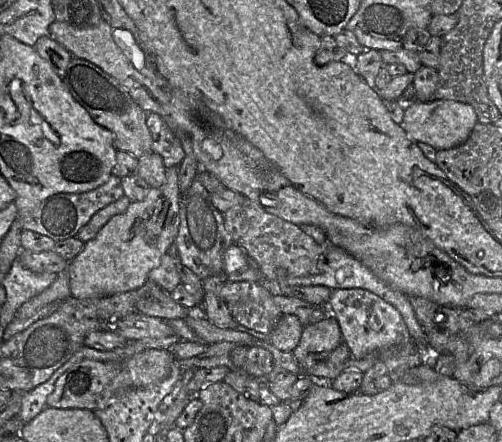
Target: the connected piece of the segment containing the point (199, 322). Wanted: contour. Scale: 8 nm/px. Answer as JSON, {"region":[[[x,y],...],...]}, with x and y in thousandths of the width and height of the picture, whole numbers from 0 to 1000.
{"region":[[[404,697],[378,699],[376,713],[367,724],[382,749],[410,778],[426,778],[444,771],[486,774],[506,765],[488,751],[430,738],[406,715]]]}

